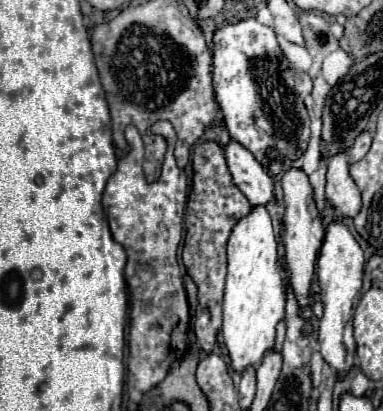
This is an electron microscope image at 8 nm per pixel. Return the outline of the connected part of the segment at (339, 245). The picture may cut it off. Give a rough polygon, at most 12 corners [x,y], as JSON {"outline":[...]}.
{"outline":[[327,227],[317,279],[319,351],[339,379],[355,365],[353,315],[365,257]]}

